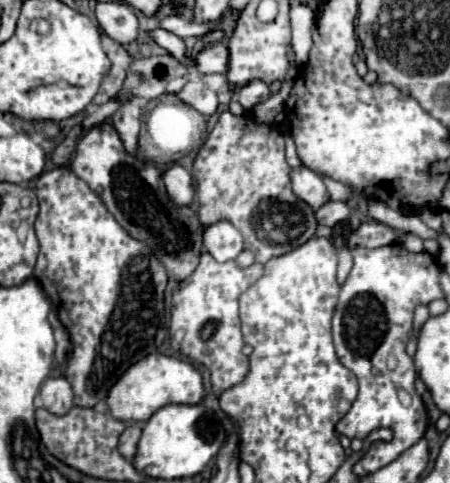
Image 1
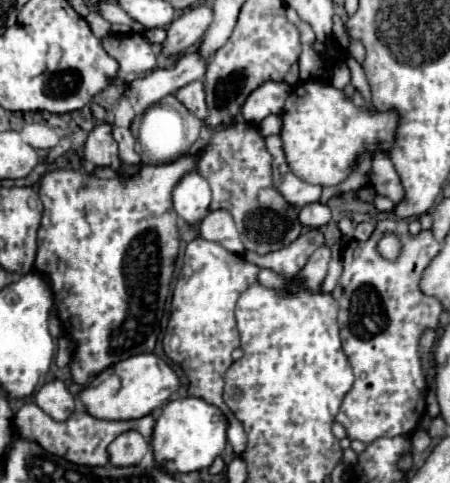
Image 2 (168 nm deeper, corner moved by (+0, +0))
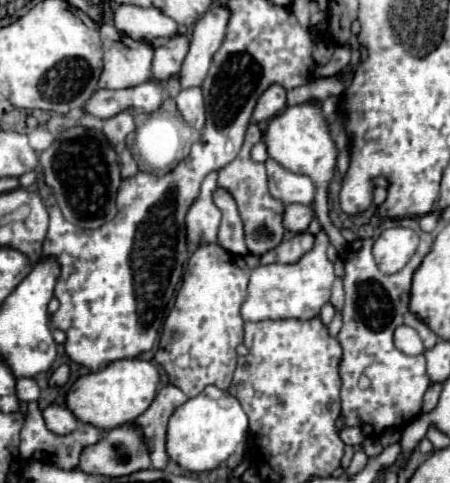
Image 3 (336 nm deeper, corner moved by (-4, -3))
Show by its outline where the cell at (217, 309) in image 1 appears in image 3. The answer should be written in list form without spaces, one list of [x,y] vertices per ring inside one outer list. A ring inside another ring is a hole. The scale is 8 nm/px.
[[[207,243],[187,261],[183,285],[177,293],[175,307],[171,309],[155,361],[167,371],[173,385],[187,397],[197,397],[205,387],[217,385],[227,389],[237,365],[235,347],[243,341],[241,305],[247,297],[251,269],[243,257],[235,257],[219,243]]]

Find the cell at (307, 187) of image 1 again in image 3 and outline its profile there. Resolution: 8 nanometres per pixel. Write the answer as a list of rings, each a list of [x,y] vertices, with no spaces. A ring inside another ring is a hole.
[[[267,159],[265,167],[267,167],[267,177],[269,177],[269,193],[275,199],[283,201],[285,205],[291,205],[291,203],[311,205],[313,203],[315,187],[309,177],[291,173],[273,159]]]

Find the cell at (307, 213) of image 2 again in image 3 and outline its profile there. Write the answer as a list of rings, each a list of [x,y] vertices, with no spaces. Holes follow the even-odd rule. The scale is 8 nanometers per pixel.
[[[295,203],[295,205],[287,205],[283,223],[285,223],[285,229],[287,229],[287,231],[303,233],[303,231],[307,231],[311,219],[313,219],[311,207],[305,207],[305,205],[297,205],[297,203]]]

